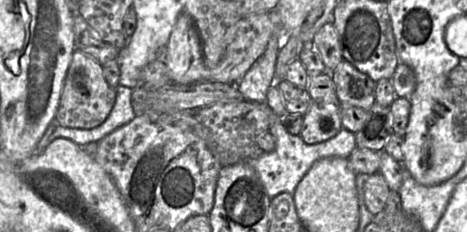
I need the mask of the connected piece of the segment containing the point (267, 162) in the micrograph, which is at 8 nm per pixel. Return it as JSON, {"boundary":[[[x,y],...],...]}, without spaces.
{"boundary":[[[276,113],[271,114],[269,132],[275,141],[275,149],[271,152],[264,152],[254,161],[246,161],[255,170],[267,195],[272,199],[280,193],[289,193],[292,196],[297,185],[319,159],[328,157],[342,157],[348,159],[352,151],[357,147],[355,133],[342,128],[334,137],[316,144],[307,144],[300,135],[290,134],[283,125],[282,118]]]}

